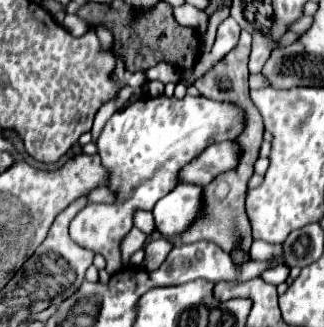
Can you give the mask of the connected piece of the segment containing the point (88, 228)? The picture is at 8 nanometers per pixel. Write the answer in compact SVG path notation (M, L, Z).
M143 97L127 109L115 111L97 137L103 167L111 175L117 201L111 205L89 203L71 225L69 235L77 245L101 253L107 261L107 273L121 269L121 241L133 227L135 209L151 209L163 195L177 185L177 173L205 147L221 141L233 141L243 131L243 111L229 103L217 103L205 97Z

